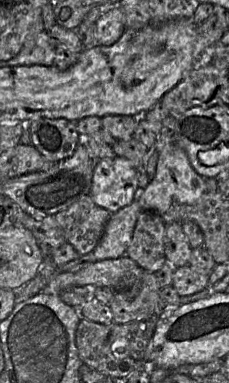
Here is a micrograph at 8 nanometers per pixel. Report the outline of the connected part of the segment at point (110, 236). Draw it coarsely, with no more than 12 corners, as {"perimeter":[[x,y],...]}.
{"perimeter":[[137,200],[112,213],[95,249],[79,259],[126,255],[141,209]]}

